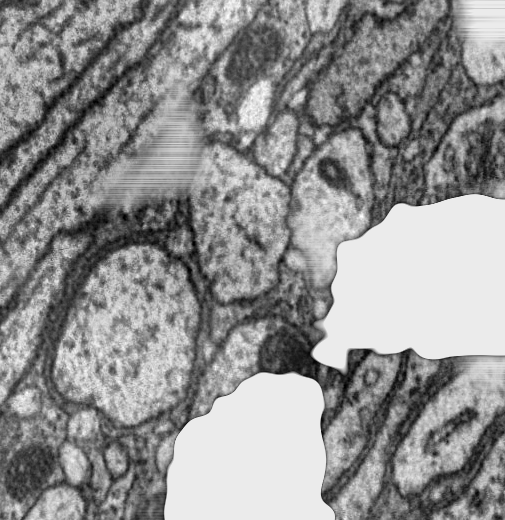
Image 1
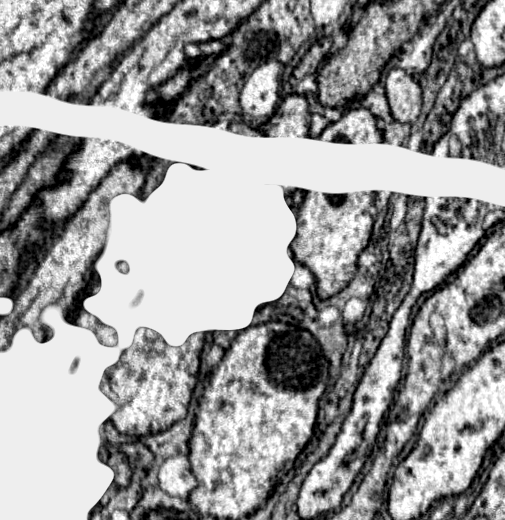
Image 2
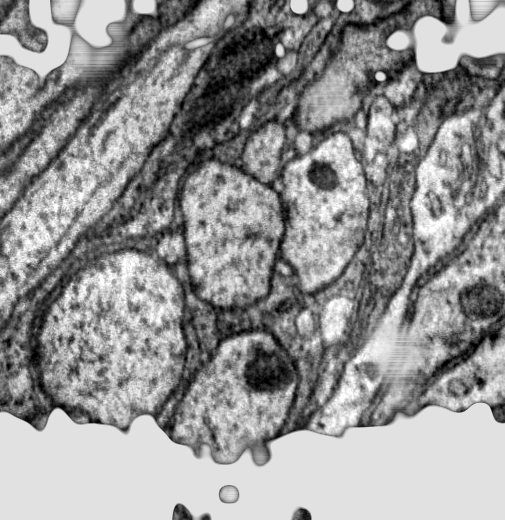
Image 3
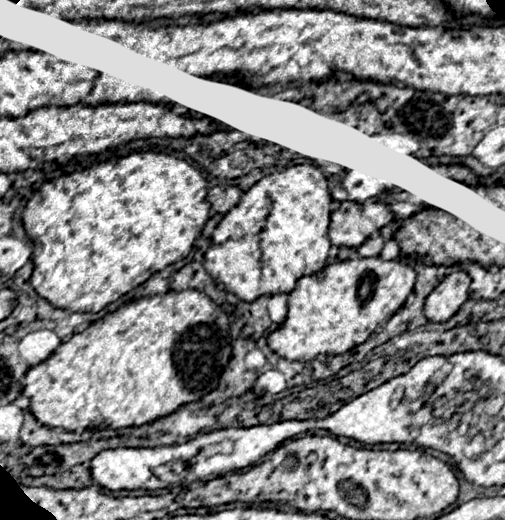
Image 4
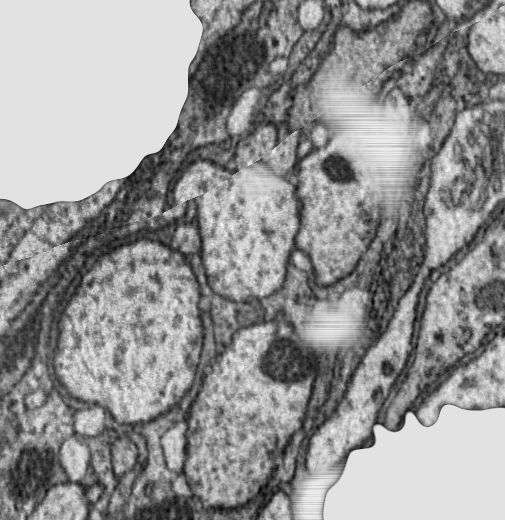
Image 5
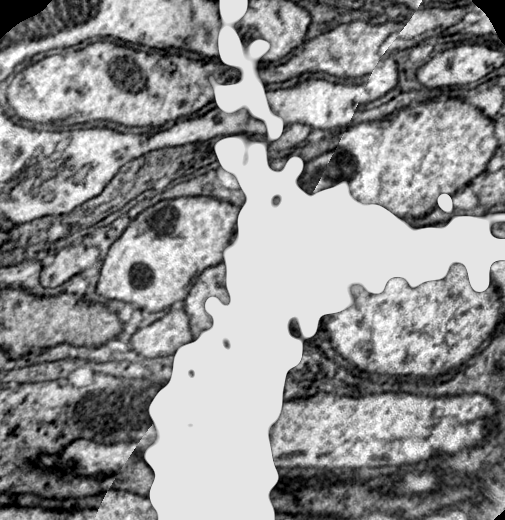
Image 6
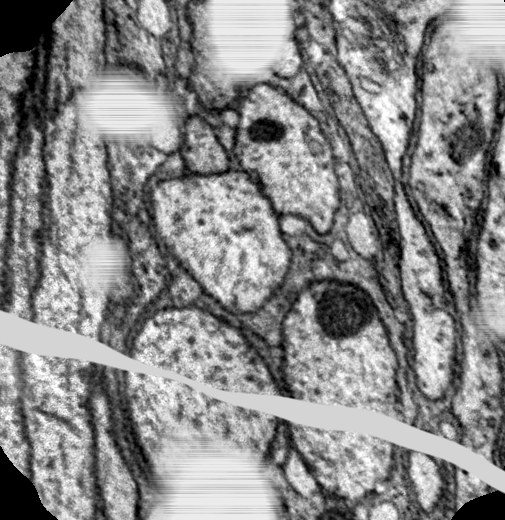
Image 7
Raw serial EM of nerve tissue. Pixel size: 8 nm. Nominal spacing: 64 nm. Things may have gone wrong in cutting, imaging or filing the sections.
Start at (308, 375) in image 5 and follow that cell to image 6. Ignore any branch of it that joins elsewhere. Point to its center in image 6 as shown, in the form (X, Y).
(408, 164)

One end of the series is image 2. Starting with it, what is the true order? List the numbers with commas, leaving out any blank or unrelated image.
2, 4, 1, 7, 5, 3, 6

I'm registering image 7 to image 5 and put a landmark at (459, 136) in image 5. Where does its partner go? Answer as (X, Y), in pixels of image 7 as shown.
(342, 26)

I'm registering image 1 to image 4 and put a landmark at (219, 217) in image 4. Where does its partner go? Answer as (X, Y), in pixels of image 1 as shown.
(196, 255)

